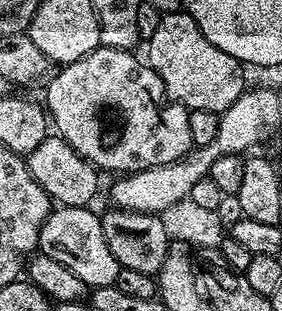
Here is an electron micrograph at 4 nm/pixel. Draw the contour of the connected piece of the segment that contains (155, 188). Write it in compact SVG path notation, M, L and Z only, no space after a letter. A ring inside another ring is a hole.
M220 123L218 125L218 137L214 137L214 141L210 141L210 145L193 147L177 163L167 163L161 167L153 167L144 178L117 178L120 180L112 187L113 200L111 202L117 207L127 207L130 211L162 212L168 205L173 205L176 201L189 198L193 194L195 183L211 172L214 161L218 161L218 157L248 153L244 151L250 150L255 143L260 145L264 142L262 133L258 129L222 129L222 124Z

